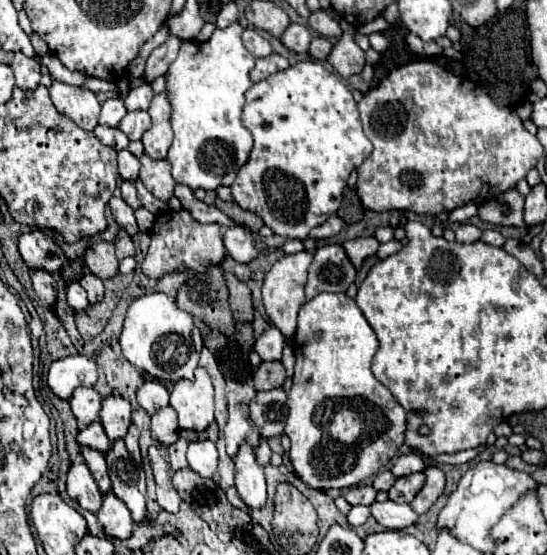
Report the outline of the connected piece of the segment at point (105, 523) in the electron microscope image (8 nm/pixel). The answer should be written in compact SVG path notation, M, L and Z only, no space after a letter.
M112 491L104 495L104 505L96 513L100 527L108 537L116 539L128 539L136 527L126 503L122 503Z

